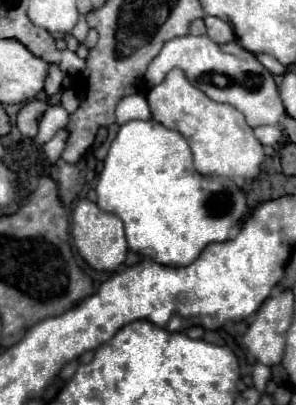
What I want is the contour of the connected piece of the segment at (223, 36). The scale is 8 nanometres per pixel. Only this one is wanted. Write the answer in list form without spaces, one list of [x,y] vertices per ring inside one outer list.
[[[205,17],[205,25],[207,25],[207,35],[215,41],[215,43],[227,43],[227,41],[235,41],[235,33],[231,29],[231,25],[219,17]]]

